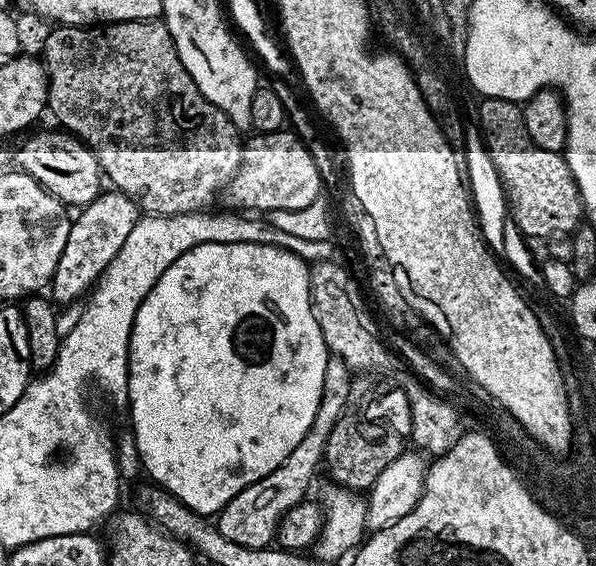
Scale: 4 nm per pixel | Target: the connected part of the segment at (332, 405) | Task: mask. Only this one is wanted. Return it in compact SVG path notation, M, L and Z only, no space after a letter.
M328 356L325 367L325 383L321 387L321 403L317 407L317 415L301 443L297 443L284 456L282 465L265 475L260 481L254 481L249 487L242 489L224 509L217 514L219 533L223 541L232 541L235 545L243 545L247 549L266 549L276 536L279 520L288 509L292 509L308 496L307 488L315 477L315 468L320 468L327 452L327 440L339 417L344 416L345 407L349 405L349 391L353 380L352 372L344 365L340 357Z

